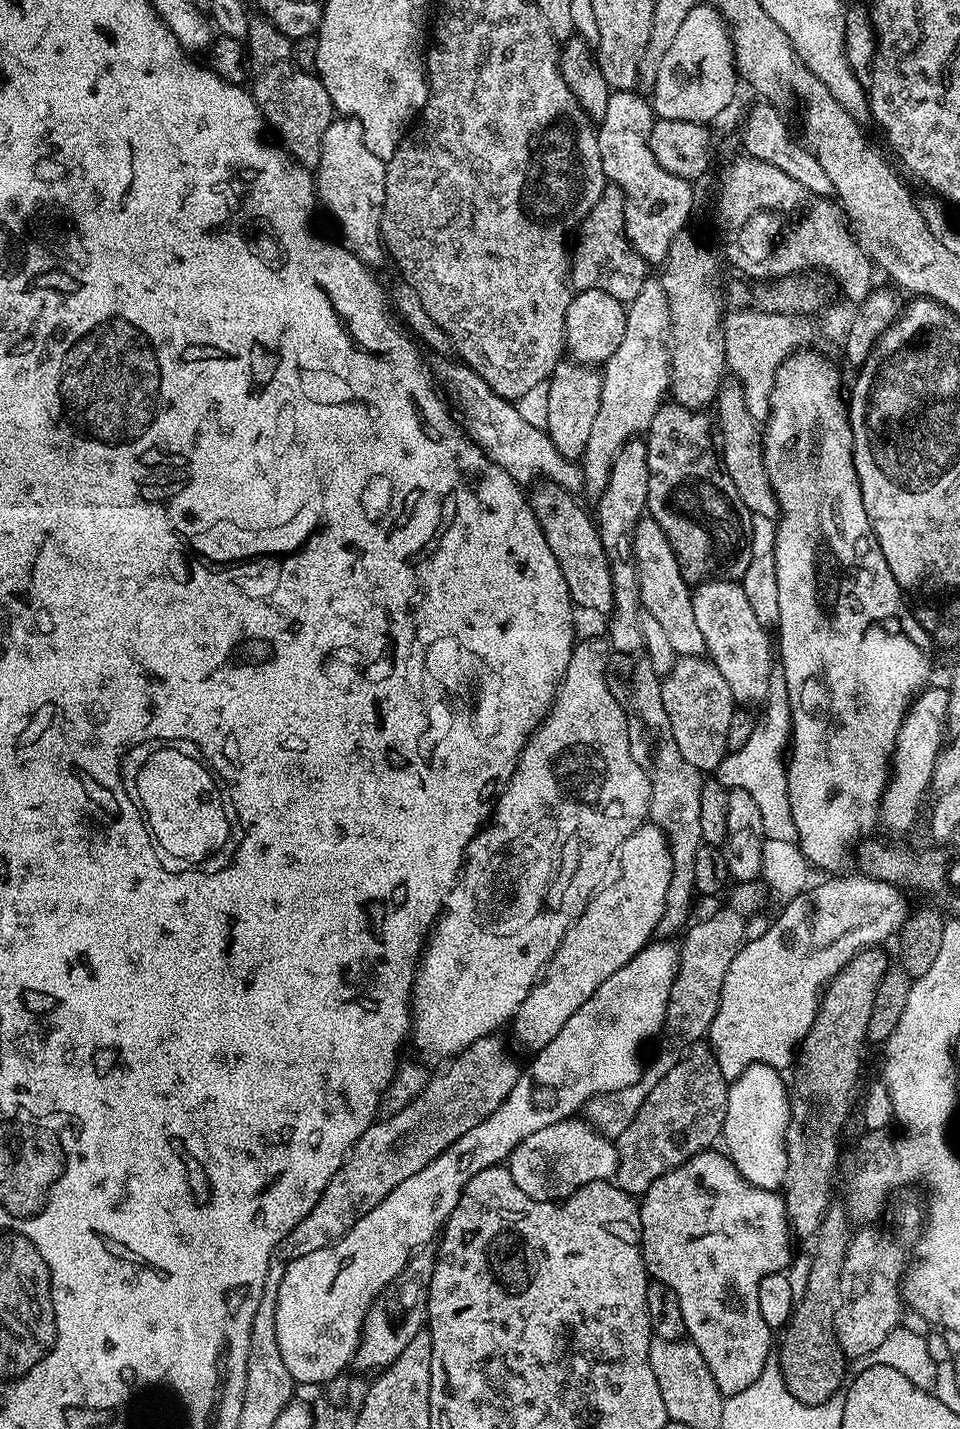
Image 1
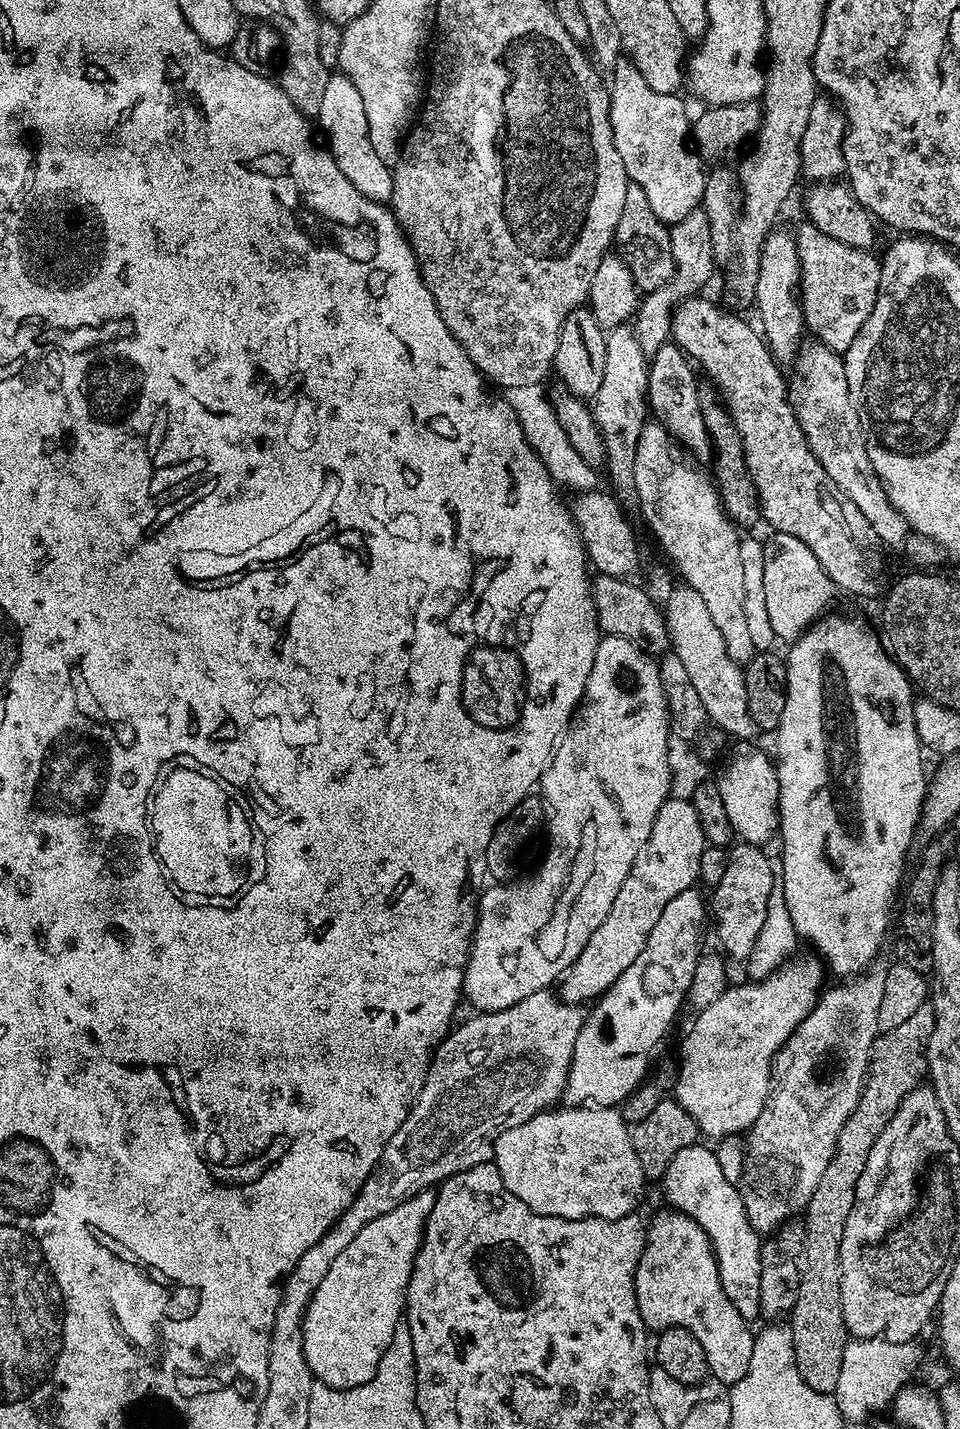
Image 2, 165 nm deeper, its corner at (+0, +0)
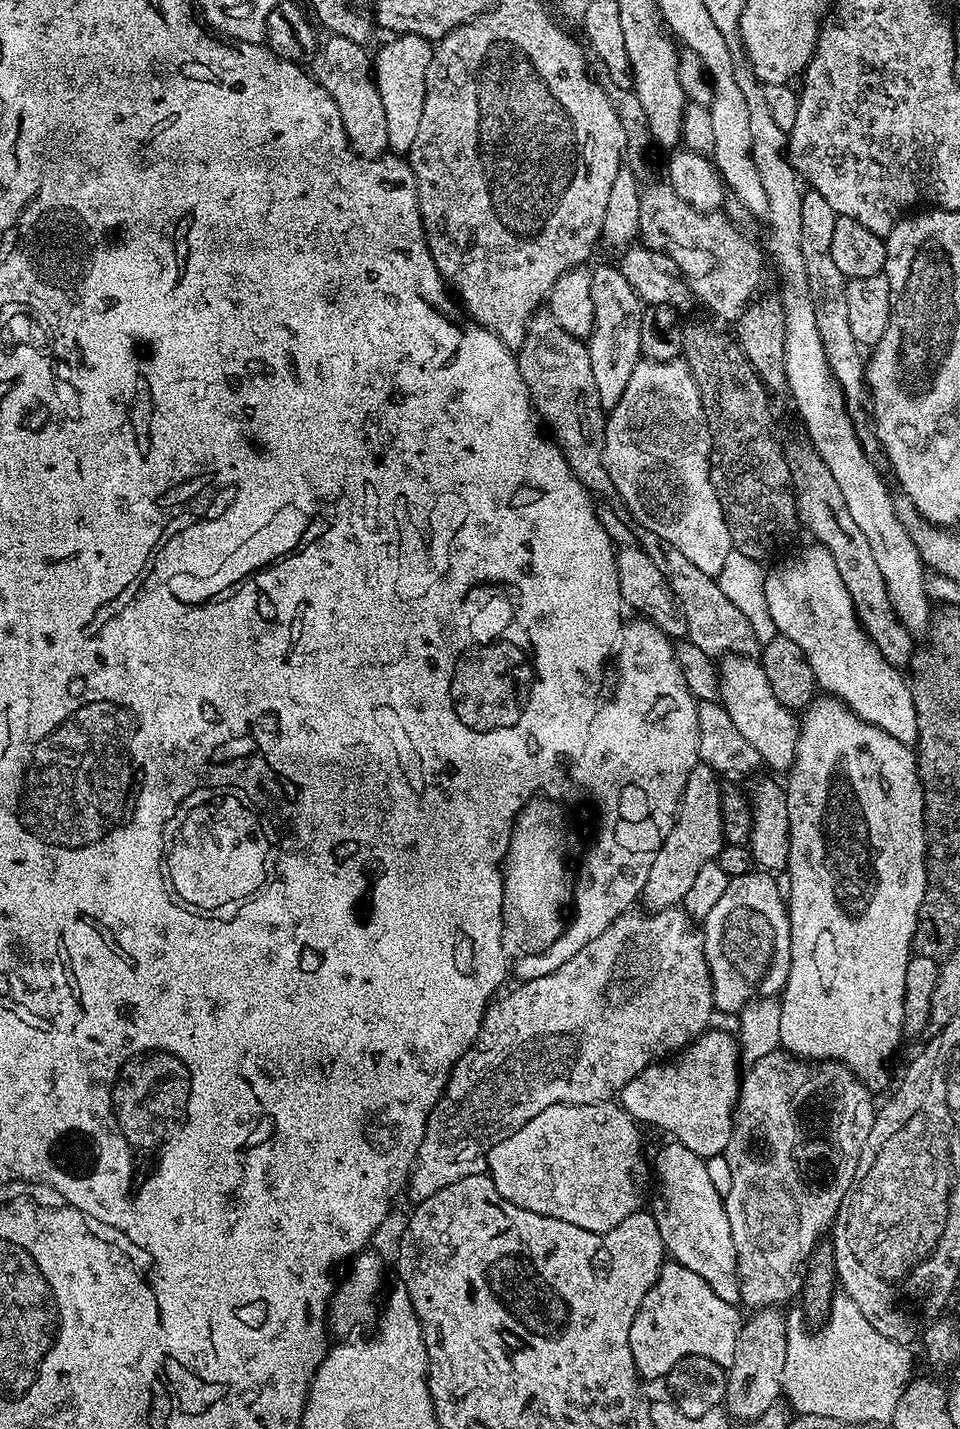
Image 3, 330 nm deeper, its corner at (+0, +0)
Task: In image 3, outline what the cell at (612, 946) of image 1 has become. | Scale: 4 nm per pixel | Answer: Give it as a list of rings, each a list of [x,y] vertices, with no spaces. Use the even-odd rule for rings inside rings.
[[[697,762],[694,770],[690,770],[673,828],[652,858],[652,868],[648,872],[648,881],[642,893],[645,909],[671,908],[683,902],[686,890],[690,890],[694,878],[698,878],[698,870],[713,863],[724,847],[726,841],[722,830],[721,783],[721,777],[710,766]]]

